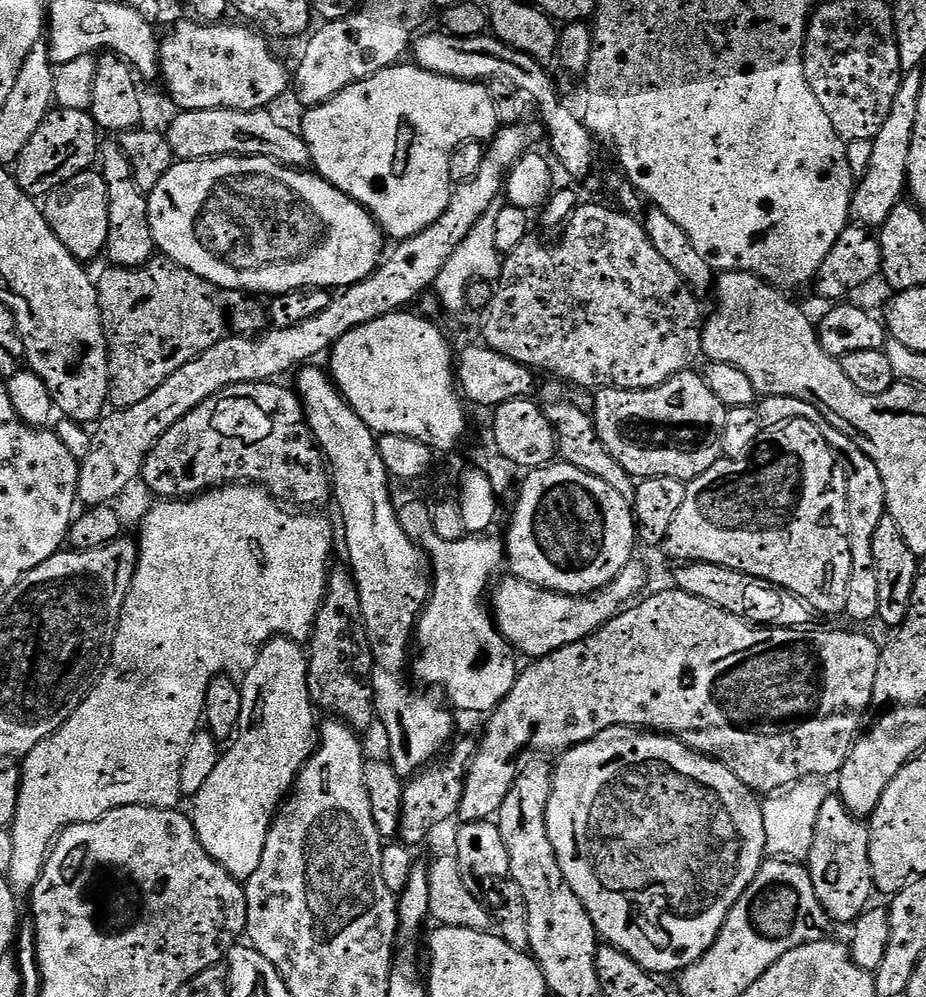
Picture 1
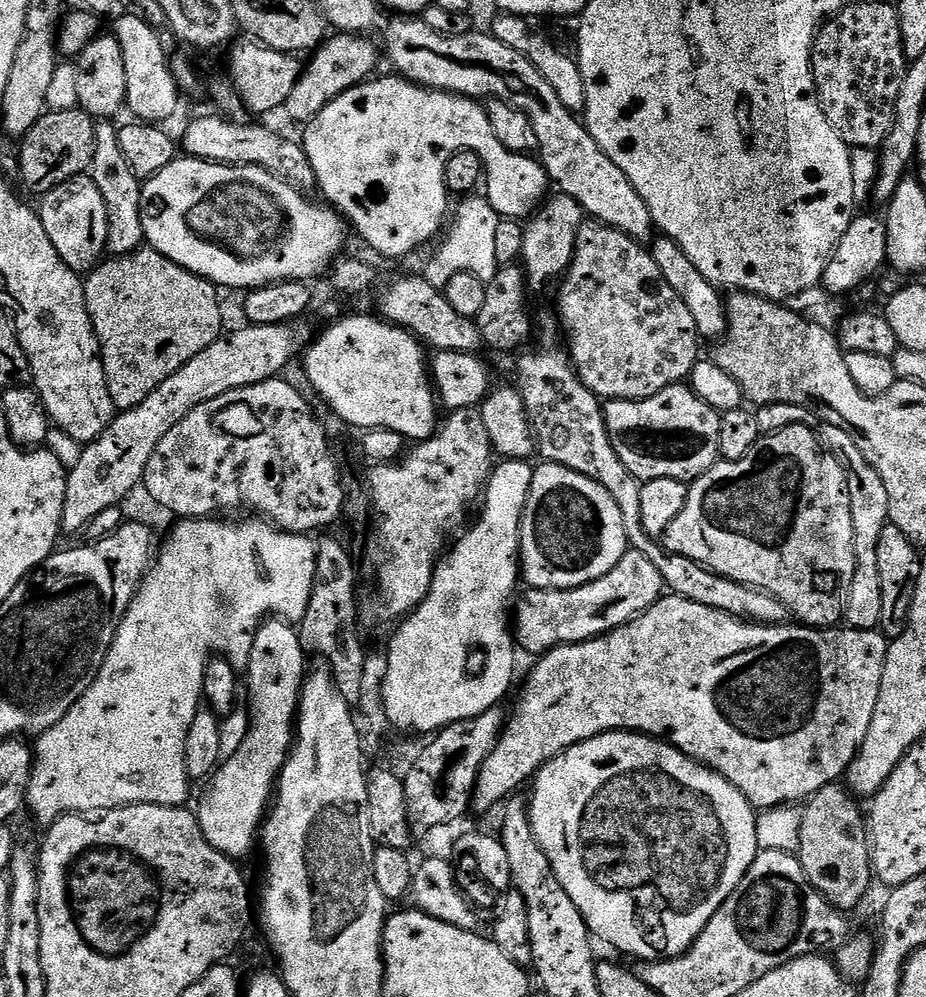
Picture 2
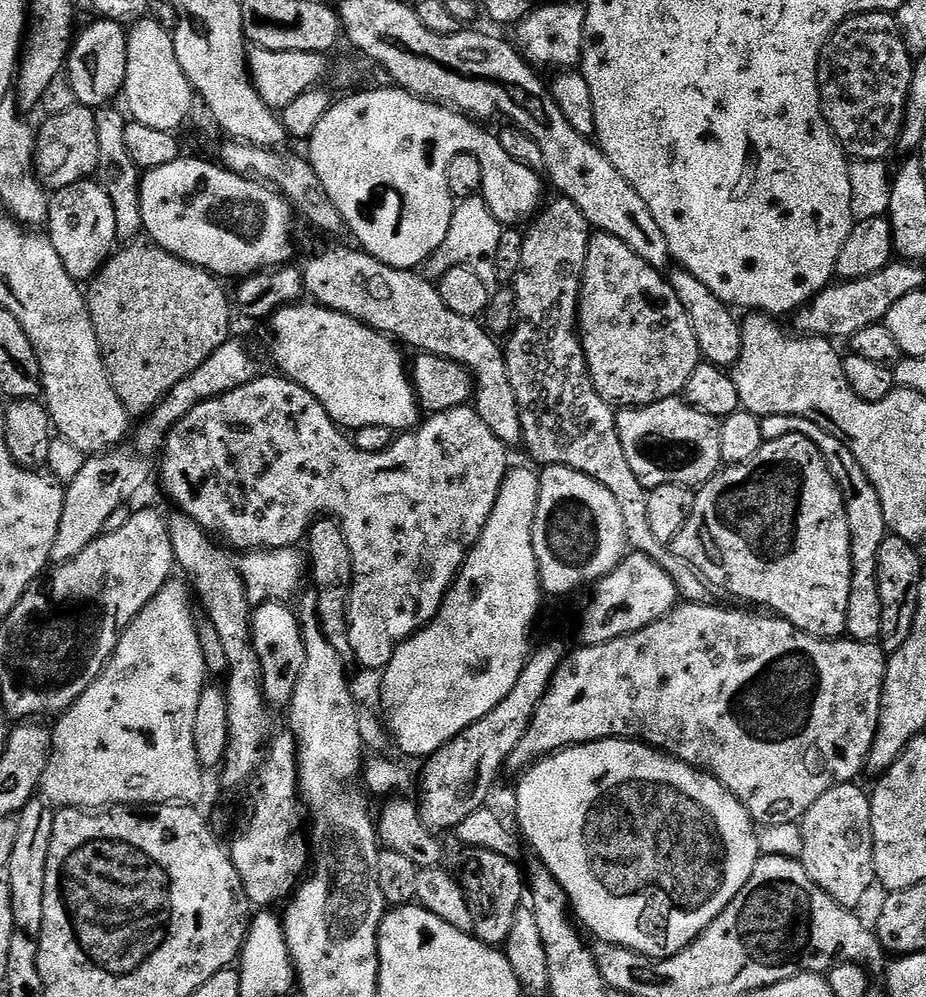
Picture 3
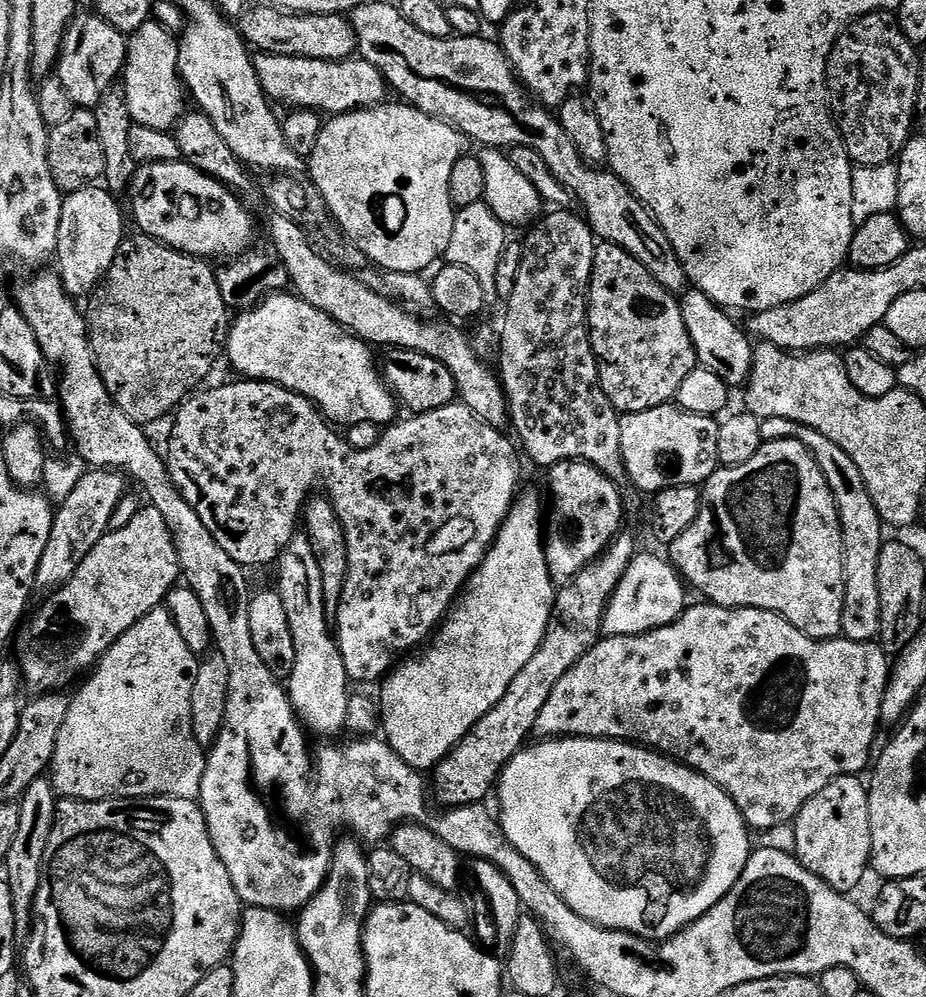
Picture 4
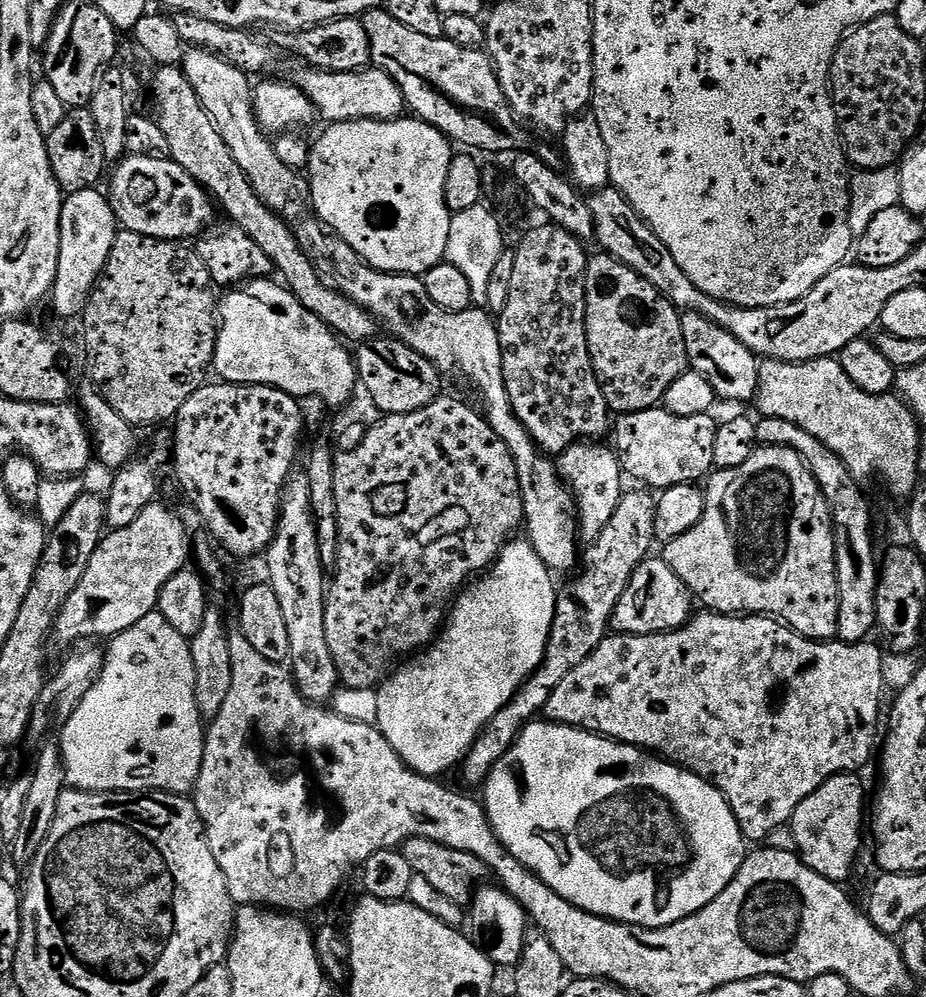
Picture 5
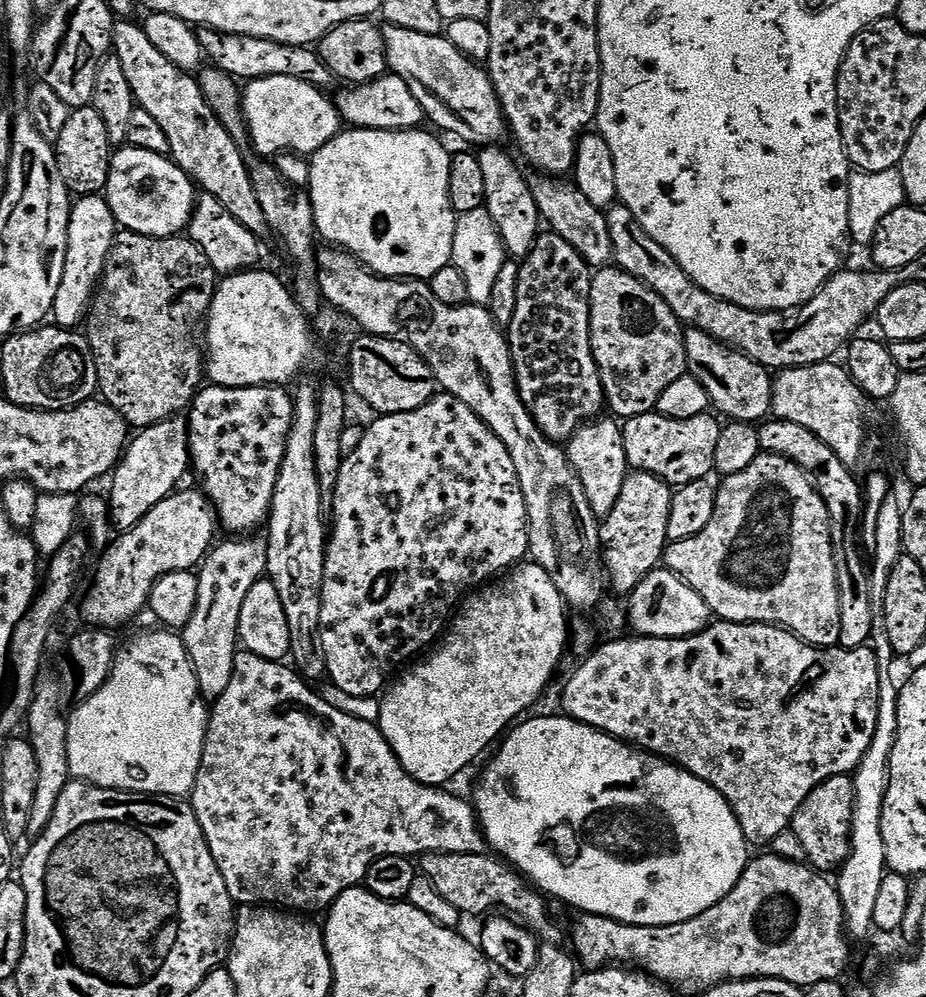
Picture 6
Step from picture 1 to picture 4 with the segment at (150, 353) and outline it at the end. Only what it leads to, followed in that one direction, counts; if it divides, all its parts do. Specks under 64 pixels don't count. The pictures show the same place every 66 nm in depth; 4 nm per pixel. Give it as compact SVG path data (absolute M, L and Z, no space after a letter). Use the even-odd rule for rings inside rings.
M129 235L120 243L120 249L110 266L110 270L104 275L104 279L100 281L99 288L92 293L87 301L87 304L89 304L88 308L86 307L86 319L88 321L88 340L92 343L96 369L100 371L100 377L110 394L110 398L114 398L114 402L122 410L122 414L126 414L126 418L130 418L135 424L149 426L148 424L158 423L163 416L171 417L176 409L203 385L200 383L211 374L216 359L219 356L221 359L225 355L230 331L230 309L223 301L222 291L219 290L216 281L217 269L208 265L211 263L207 259L174 250L170 245L154 239L153 236L135 235Z

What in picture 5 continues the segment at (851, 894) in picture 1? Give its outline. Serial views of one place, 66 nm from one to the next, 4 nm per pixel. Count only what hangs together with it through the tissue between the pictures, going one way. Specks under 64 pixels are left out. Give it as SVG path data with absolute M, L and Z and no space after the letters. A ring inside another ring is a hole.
M856 774L831 776L801 802L790 821L800 859L810 870L838 885L851 878L864 844L864 788L860 778Z

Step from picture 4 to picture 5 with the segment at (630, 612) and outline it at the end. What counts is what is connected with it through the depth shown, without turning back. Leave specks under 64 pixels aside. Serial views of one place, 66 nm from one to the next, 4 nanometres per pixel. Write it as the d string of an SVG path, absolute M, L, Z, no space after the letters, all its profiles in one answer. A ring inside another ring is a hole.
M649 558L641 562L638 570L630 578L622 598L618 602L612 624L615 631L630 636L649 636L655 632L672 632L683 628L694 615L694 597L688 588L670 570L663 558Z

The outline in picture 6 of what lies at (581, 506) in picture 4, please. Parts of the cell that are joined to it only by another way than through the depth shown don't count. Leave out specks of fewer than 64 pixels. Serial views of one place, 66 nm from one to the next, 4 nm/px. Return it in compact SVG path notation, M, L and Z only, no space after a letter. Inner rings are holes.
M596 418L583 424L566 444L568 460L574 466L597 518L610 514L618 494L622 492L622 482L630 471L624 445L624 429L615 419L604 419Z

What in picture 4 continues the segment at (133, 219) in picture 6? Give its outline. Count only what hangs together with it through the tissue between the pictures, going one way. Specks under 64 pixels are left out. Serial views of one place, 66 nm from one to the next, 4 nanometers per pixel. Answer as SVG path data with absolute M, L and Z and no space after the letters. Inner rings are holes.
M183 162L175 164L145 164L137 167L136 175L132 178L132 216L141 233L153 236L174 250L185 252L191 256L213 258L224 256L235 258L244 255L253 247L256 240L256 220L248 213L241 197L224 184L218 183L213 176L198 171L194 166Z

